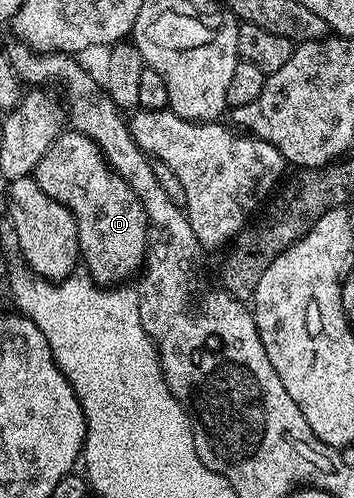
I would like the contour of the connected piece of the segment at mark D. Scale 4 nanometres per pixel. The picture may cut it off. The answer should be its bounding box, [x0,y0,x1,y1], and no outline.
[32,130,148,286]

